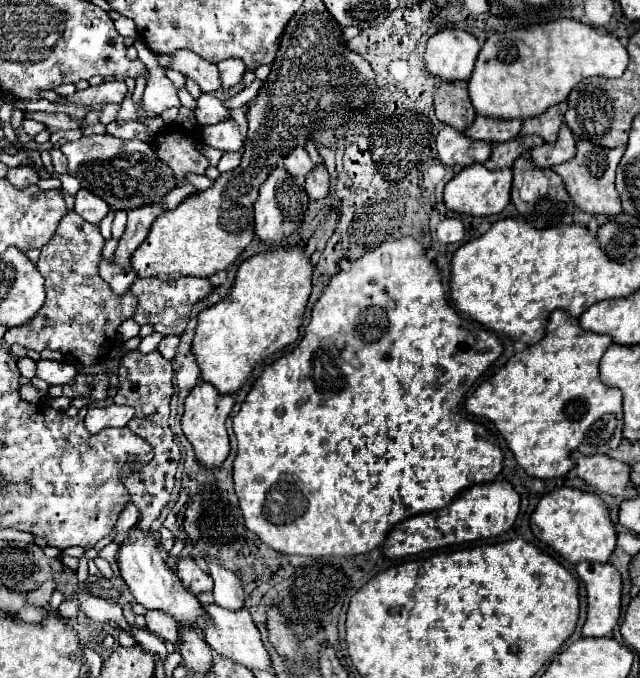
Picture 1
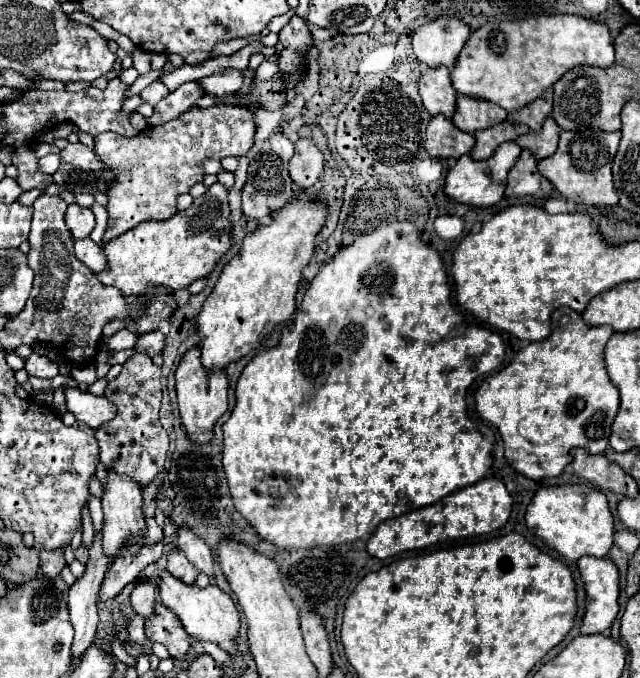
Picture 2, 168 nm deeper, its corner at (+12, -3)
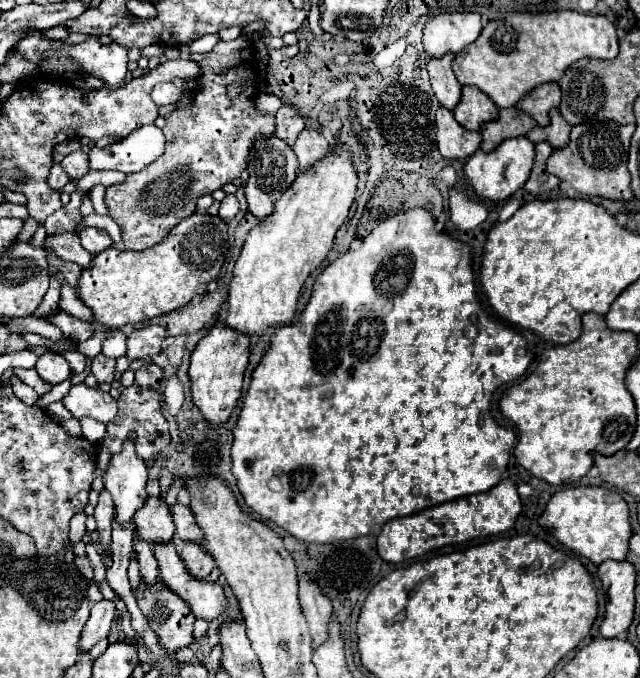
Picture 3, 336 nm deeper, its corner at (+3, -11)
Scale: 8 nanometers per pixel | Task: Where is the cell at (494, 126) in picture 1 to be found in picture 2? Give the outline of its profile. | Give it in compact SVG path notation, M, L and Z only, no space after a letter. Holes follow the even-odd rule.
M462 94L456 100L456 112L452 116L452 122L462 132L474 134L480 128L488 128L490 124L502 120L506 120L506 110L492 102L472 96L462 96Z

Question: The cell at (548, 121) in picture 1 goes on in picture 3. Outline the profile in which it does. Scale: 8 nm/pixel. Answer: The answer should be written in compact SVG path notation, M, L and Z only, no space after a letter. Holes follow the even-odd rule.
M543 84L531 90L519 104L517 110L529 114L537 120L539 126L549 124L549 112L551 108L559 108L561 104L561 90L559 84Z

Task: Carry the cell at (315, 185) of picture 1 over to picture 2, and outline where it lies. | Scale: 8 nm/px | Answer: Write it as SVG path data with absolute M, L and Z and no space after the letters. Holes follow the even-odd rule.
M300 138L294 146L296 152L290 160L290 176L296 186L310 188L318 182L320 172L324 170L324 154L310 138Z

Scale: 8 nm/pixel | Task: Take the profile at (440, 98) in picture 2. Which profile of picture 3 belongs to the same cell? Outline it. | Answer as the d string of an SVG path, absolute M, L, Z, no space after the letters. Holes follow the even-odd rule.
M447 54L439 60L431 60L427 64L427 72L429 72L429 78L431 78L431 86L433 86L433 92L439 100L441 106L453 110L459 100L461 100L461 84L457 82L453 70L451 70L451 62L453 62L453 54Z

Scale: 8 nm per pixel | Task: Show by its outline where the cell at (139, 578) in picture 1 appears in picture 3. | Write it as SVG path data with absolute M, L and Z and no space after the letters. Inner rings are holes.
M131 440L123 444L121 454L111 456L111 466L103 474L103 482L115 502L113 520L117 524L131 522L133 514L141 510L141 504L147 500L147 466L135 454Z

